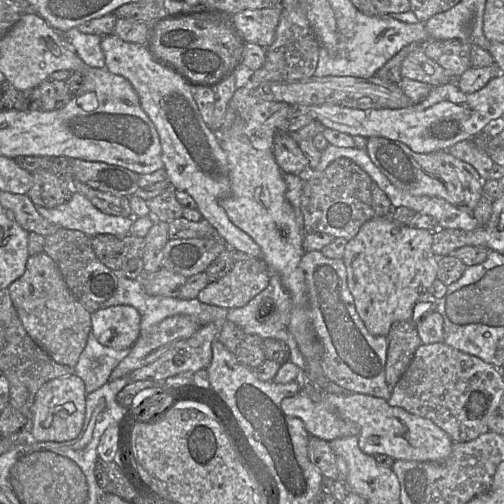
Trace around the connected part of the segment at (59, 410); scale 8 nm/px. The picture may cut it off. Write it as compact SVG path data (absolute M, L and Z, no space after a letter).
M75 373L44 383L37 391L30 409L32 420L30 440L65 442L77 438L84 424L86 395L85 384Z

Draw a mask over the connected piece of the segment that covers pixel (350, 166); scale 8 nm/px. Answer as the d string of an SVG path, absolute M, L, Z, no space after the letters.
M346 158L333 161L324 171L306 171L301 196L304 233L327 233L334 238L352 239L367 221L388 217L392 205L386 194L358 165Z

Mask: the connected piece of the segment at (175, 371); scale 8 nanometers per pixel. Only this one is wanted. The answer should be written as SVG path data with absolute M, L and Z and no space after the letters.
M208 323L187 339L178 341L157 360L133 370L132 381L164 382L183 372L195 373L207 369L212 360L212 342L218 337L220 323Z

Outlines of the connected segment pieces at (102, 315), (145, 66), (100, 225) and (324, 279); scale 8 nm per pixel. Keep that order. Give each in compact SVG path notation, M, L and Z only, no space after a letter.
M130 305L101 308L91 314L91 331L103 346L131 348L140 335L139 312Z
M112 33L102 36L100 45L105 57L105 68L131 83L143 111L158 133L166 180L170 186L188 193L195 200L202 217L217 230L228 248L262 259L259 245L231 222L219 204L231 191L227 156L221 148L218 133L203 121L192 88L179 76L154 62L144 44L123 41Z
M73 192L70 199L55 208L36 207L37 212L60 228L78 230L93 237L111 234L122 238L129 233L133 217L114 216L101 212L85 196Z
M310 251L303 253L300 267L305 273L312 325L322 347L325 376L349 392L387 401L393 389L388 386L385 378L388 339L387 336L374 336L366 329L348 288L343 260L325 257L321 251Z

